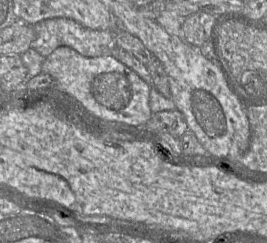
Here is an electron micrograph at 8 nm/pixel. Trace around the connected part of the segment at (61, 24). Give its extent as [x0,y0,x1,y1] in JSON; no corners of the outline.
[31,19,117,58]

